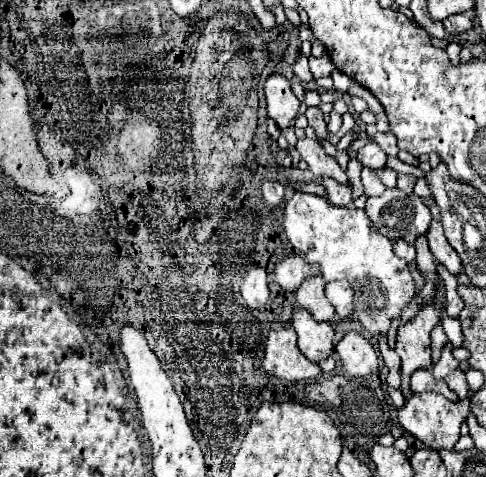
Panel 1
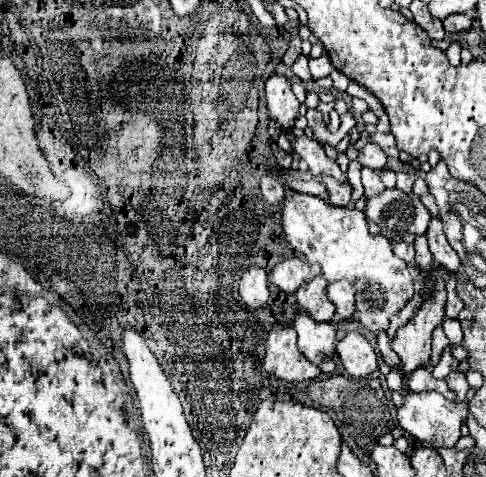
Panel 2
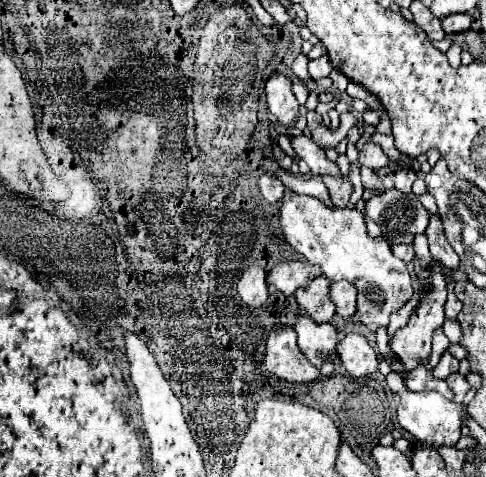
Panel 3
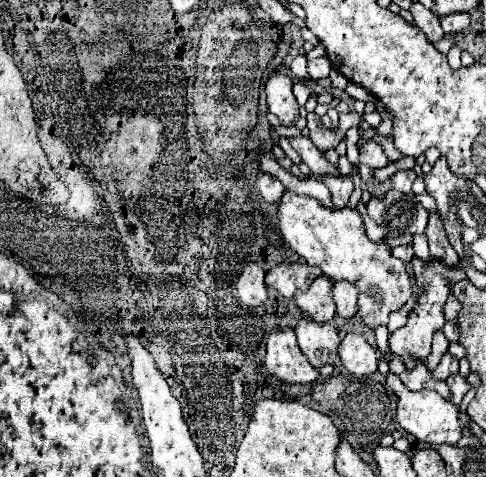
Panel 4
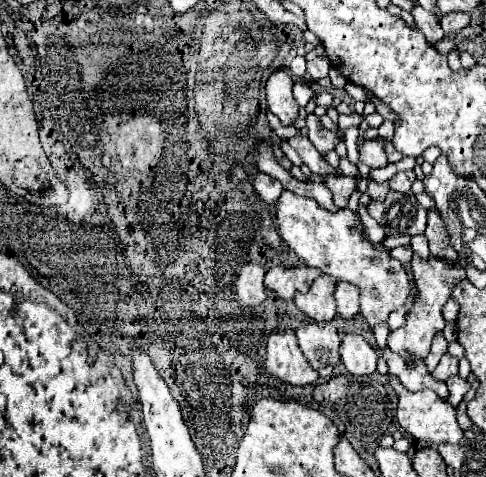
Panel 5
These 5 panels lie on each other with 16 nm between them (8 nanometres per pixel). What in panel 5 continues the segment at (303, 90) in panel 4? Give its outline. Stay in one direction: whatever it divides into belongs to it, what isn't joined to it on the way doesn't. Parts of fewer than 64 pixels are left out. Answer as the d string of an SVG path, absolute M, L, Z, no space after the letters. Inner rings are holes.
M294 80L294 98L300 106L306 106L312 96L314 96L314 90L310 86L306 86L302 80Z

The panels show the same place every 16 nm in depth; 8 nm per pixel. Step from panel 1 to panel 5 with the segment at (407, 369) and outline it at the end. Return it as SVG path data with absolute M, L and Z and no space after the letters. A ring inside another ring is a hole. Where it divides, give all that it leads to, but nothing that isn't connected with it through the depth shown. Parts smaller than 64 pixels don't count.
M418 256L412 258L412 274L418 286L418 296L416 302L412 306L412 310L406 314L406 324L398 330L394 330L388 336L388 348L396 354L400 354L402 358L408 360L408 364L412 364L410 354L426 358L430 354L430 344L436 332L440 332L444 328L444 318L442 318L442 308L454 288L454 284L458 284L460 280L464 280L464 270L460 266L450 266L444 264L444 260L436 260L436 258L428 258L422 260Z

